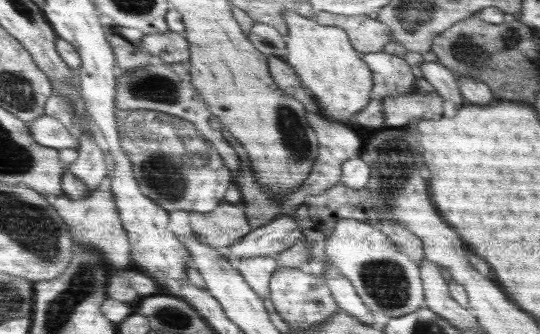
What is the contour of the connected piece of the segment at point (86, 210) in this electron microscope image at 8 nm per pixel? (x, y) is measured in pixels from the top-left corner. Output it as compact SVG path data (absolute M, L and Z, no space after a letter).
M105 177L102 183L86 198L85 201L77 202L69 200L65 194L57 196L53 200L53 206L59 216L71 229L72 239L79 246L91 245L98 250L109 268L125 269L133 265L130 258L130 242L128 234L122 225L118 210L114 205L114 199L110 193L110 179Z

